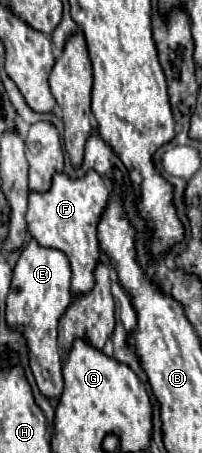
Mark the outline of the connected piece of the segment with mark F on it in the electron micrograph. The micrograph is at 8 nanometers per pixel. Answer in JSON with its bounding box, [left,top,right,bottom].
[28,170,110,294]

